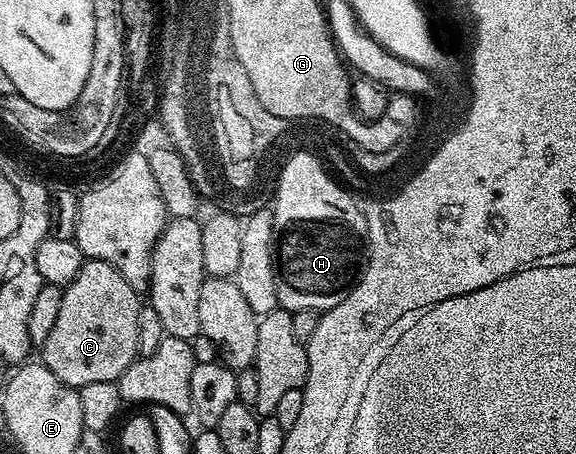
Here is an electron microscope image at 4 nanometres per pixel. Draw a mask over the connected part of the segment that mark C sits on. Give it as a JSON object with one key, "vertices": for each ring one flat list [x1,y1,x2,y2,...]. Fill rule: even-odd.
{"vertices":[[86,259,80,273,66,286,60,301,60,313,56,317,56,326,48,333,48,341,40,344,41,362,57,379,75,389,92,381,116,381,139,358,136,321,140,321,140,295,134,290,112,265,99,259]]}

